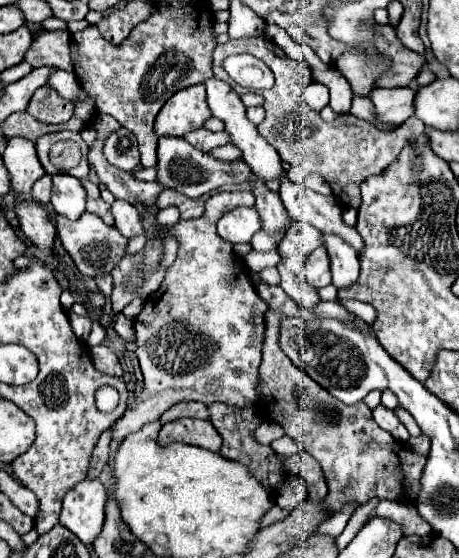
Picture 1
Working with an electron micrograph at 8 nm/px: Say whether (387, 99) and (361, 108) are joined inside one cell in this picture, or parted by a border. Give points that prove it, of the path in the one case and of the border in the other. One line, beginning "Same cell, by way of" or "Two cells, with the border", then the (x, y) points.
Two cells, with the border (368, 97), (371, 100), (371, 103), (373, 104), (373, 113), (376, 117), (376, 120), (385, 127)

